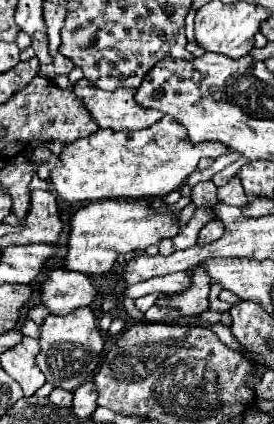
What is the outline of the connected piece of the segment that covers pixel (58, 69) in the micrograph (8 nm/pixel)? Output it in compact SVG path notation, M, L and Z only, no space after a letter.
M59 51L51 53L51 57L53 57L53 65L55 65L55 73L57 75L67 75L73 69L73 61L67 59L67 57L63 57Z

